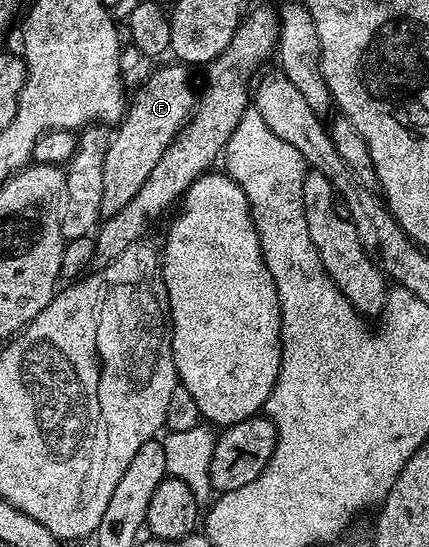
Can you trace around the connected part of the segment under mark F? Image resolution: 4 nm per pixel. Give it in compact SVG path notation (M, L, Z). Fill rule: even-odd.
M176 62L156 69L138 88L125 107L124 117L115 127L107 148L102 170L102 218L118 214L129 204L150 171L165 153L166 146L187 123L195 111L196 90L193 90L187 67Z

